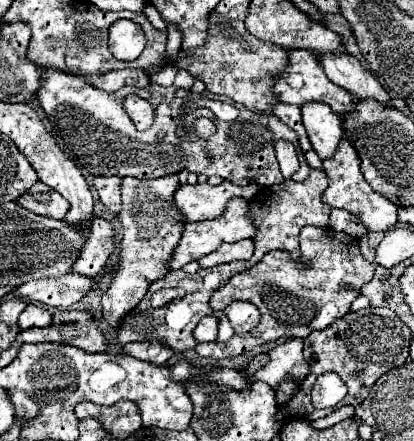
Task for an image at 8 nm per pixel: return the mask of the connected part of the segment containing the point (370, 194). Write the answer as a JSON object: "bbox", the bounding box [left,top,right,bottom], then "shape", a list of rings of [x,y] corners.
{"bbox":[322,137,398,231],"shape":[[[346,137],[340,139],[336,153],[332,157],[324,159],[324,171],[326,171],[328,181],[330,181],[326,191],[322,193],[324,203],[328,203],[330,207],[346,209],[348,213],[356,215],[358,221],[368,231],[388,231],[398,221],[398,207],[394,203],[390,203],[388,199],[384,199],[382,195],[378,195],[376,191],[372,191],[372,187],[368,187],[368,181],[362,175],[360,157]]]}

